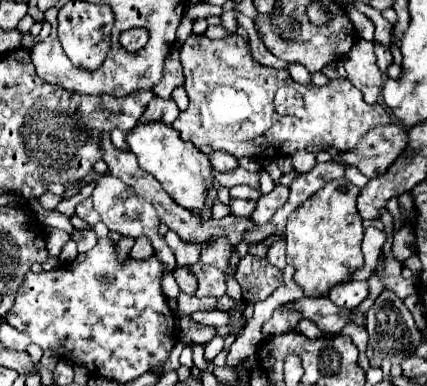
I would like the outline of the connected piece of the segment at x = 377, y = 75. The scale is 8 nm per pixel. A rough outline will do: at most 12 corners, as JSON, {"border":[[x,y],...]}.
{"border":[[361,38],[343,56],[347,80],[375,104],[383,88],[375,44]]}

